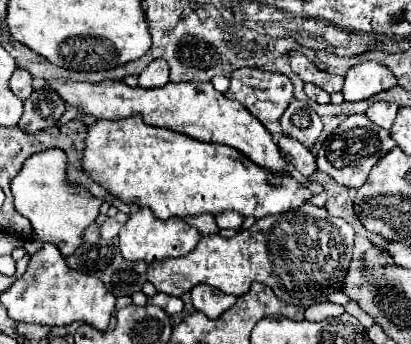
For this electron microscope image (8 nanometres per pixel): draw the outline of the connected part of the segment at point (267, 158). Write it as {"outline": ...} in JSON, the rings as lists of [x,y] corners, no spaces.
{"outline":[[[46,80],[46,86],[58,92],[68,106],[80,110],[80,114],[88,114],[92,118],[106,118],[106,120],[120,120],[128,116],[142,116],[144,124],[168,128],[180,134],[186,134],[200,142],[214,142],[236,148],[254,164],[264,168],[270,174],[288,174],[286,160],[280,154],[280,148],[272,140],[270,132],[242,108],[242,104],[224,98],[210,82],[190,82],[190,84],[174,84],[168,82],[162,88],[144,90],[144,88],[130,88],[124,82],[110,82],[104,80],[100,84],[88,82],[72,82],[72,80]]]}

